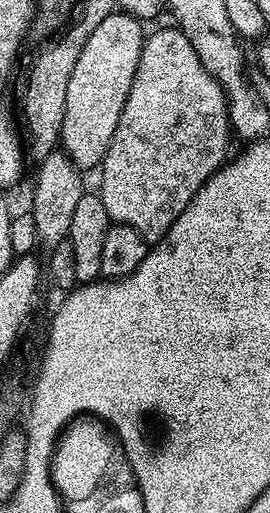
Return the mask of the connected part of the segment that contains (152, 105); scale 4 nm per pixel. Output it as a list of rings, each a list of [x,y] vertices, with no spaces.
[[[178,28],[170,29],[155,30],[152,34],[150,31],[144,37],[141,60],[137,64],[137,72],[133,76],[133,88],[129,88],[129,100],[125,100],[125,108],[120,112],[117,120],[117,132],[113,132],[113,140],[109,144],[109,152],[105,152],[101,169],[98,171],[98,174],[100,174],[97,193],[99,199],[105,204],[105,212],[109,212],[112,223],[120,222],[129,228],[135,228],[148,244],[158,242],[159,239],[165,236],[165,232],[169,232],[173,220],[177,220],[177,216],[181,216],[181,212],[185,212],[185,208],[193,200],[193,196],[197,196],[199,189],[215,175],[224,162],[228,161],[227,145],[233,142],[231,121],[227,115],[227,97],[223,91],[222,84],[207,71],[205,64],[201,64],[193,44],[189,44],[189,40],[182,32]]]

